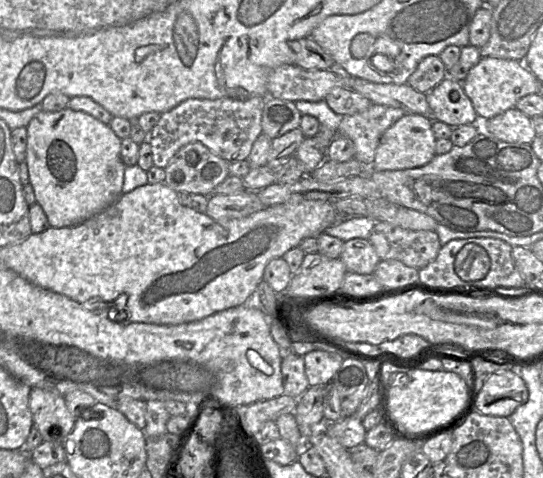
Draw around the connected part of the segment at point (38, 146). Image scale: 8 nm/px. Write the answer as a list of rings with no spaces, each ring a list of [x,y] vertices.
[[[65,108],[58,112],[41,111],[35,115],[27,126],[27,150],[26,163],[28,166],[30,184],[32,185],[36,197],[36,202],[43,208],[51,227],[63,228],[80,224],[93,216],[99,214],[112,205],[122,193],[124,183],[124,173],[126,165],[121,159],[121,141],[108,124],[105,124],[84,111],[74,111]]]

